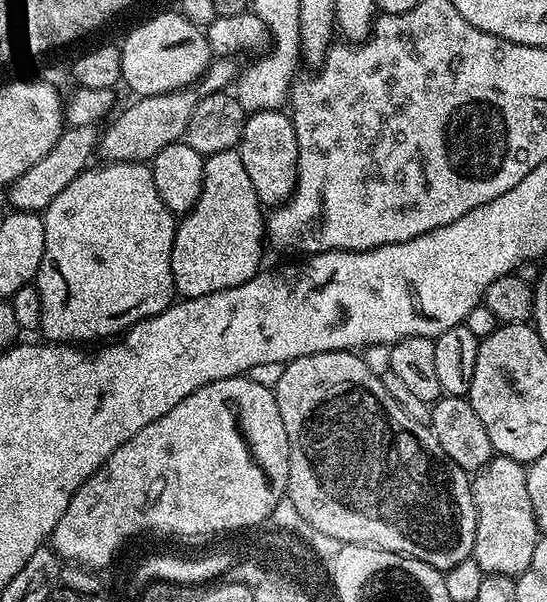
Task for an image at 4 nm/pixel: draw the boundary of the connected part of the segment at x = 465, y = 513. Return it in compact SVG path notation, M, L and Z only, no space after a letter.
M329 351L291 359L283 366L280 381L272 390L280 421L284 421L284 433L288 433L290 460L286 495L292 501L292 505L296 505L297 511L312 525L312 529L338 539L343 545L359 543L365 547L379 547L397 555L419 559L443 573L458 565L460 561L473 556L476 541L476 505L471 476L460 465L456 465L456 461L452 461L452 457L448 457L444 449L440 449L440 441L436 441L427 424L417 423L412 417L408 417L408 413L404 413L404 409L400 409L392 393L384 389L380 376L372 373L368 365L364 365L361 354L353 351Z

